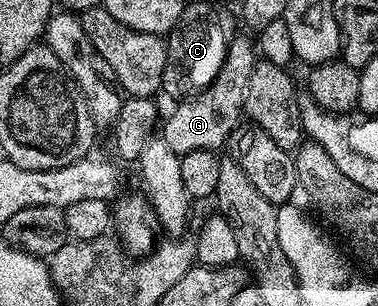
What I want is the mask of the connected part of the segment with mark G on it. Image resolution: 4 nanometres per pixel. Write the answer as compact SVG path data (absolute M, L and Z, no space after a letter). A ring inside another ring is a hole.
M233 38L228 45L228 56L222 61L222 69L208 87L179 100L168 120L162 123L162 137L178 156L194 153L194 149L216 151L227 144L245 114L244 102L250 89L250 73L258 62L258 47L248 39ZM241 115L241 119L240 119ZM165 122L165 123L164 123ZM164 127L164 131L163 131Z

